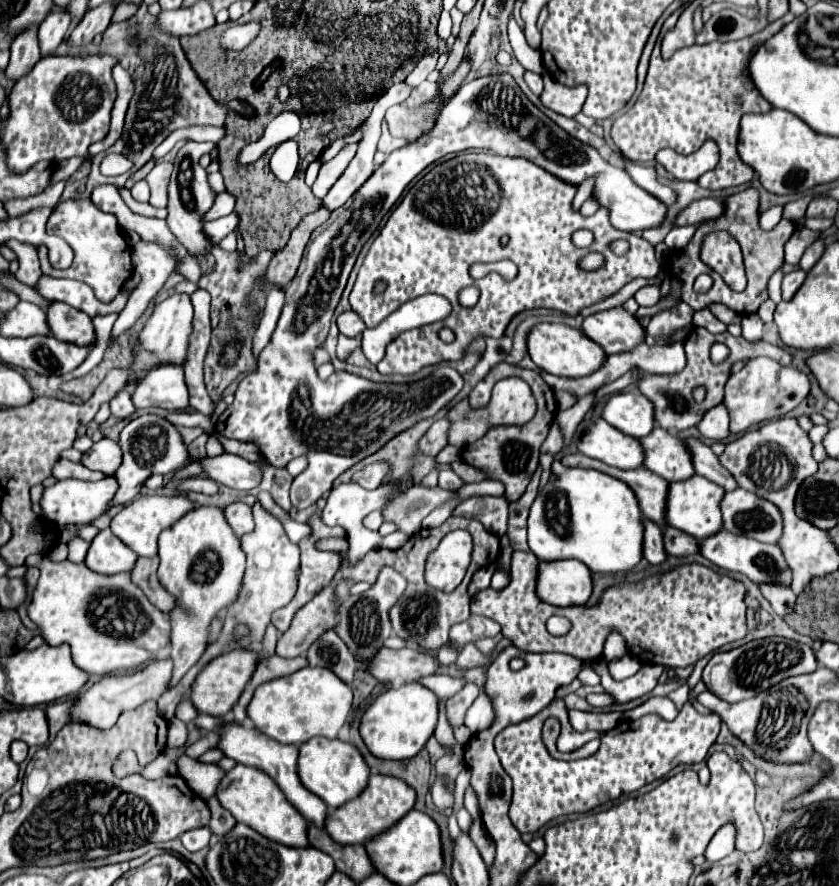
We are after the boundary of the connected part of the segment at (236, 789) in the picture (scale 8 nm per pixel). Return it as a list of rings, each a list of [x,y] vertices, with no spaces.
[[[235,765],[223,777],[217,789],[217,799],[239,823],[249,825],[263,837],[287,847],[309,847],[309,839],[307,839],[309,823],[303,819],[303,815],[299,815],[299,811],[295,811],[295,807],[291,807],[291,803],[285,801],[285,795],[279,793],[275,781],[263,771],[247,765]]]

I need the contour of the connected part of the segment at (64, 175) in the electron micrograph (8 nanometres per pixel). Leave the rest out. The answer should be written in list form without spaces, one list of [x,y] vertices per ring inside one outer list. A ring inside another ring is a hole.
[[[71,157],[71,159],[65,159],[65,161],[57,163],[57,167],[55,167],[53,175],[51,175],[51,183],[49,183],[49,185],[69,179],[69,177],[77,171],[77,167],[79,167],[81,163],[83,163],[83,159],[79,159],[79,157]]]

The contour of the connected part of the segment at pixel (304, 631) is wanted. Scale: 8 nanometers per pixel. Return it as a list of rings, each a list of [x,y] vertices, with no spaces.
[[[333,585],[325,587],[311,599],[301,611],[297,611],[291,627],[287,633],[283,633],[277,641],[277,655],[279,657],[297,657],[303,655],[309,645],[325,631],[333,629],[335,609],[339,607],[339,601],[333,597]]]

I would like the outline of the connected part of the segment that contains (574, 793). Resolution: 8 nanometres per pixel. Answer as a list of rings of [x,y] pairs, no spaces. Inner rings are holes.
[[[555,701],[539,715],[503,729],[495,739],[497,755],[505,761],[505,771],[513,779],[509,817],[521,833],[535,833],[559,815],[587,813],[593,807],[621,797],[623,793],[633,793],[643,785],[661,779],[679,763],[693,765],[703,761],[721,731],[721,719],[717,713],[701,715],[687,701],[673,721],[665,721],[659,715],[645,715],[637,721],[621,719],[615,729],[597,735],[601,739],[601,747],[595,757],[557,761],[547,753],[541,741],[541,727],[549,717],[567,719],[565,703]]]

